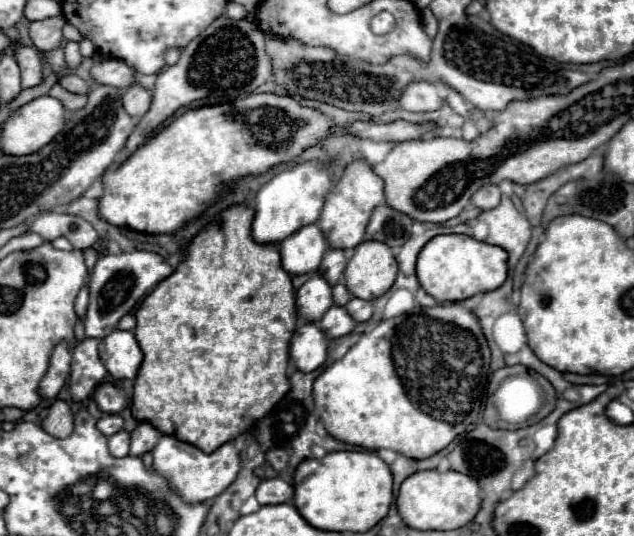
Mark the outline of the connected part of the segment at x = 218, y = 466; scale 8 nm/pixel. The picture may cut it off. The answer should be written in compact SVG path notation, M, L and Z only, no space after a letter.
M161 436L159 444L153 450L153 470L157 470L157 474L169 482L171 490L177 490L177 494L181 494L181 500L199 504L217 498L229 488L239 472L239 454L233 442L227 442L215 452L205 454L191 444L177 440L175 436Z

